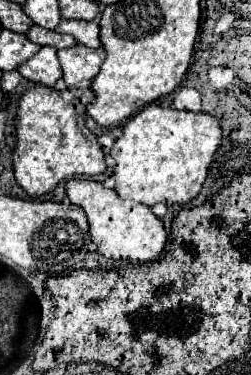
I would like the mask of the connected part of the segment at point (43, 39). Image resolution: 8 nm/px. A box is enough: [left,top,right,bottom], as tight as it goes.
[27,25,77,49]

